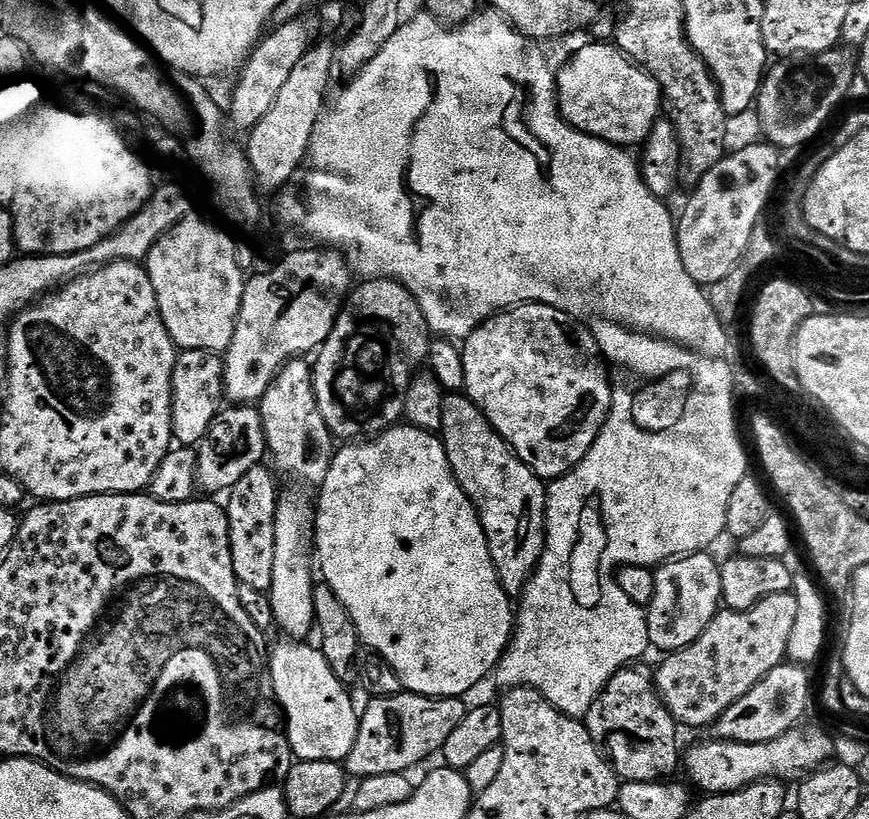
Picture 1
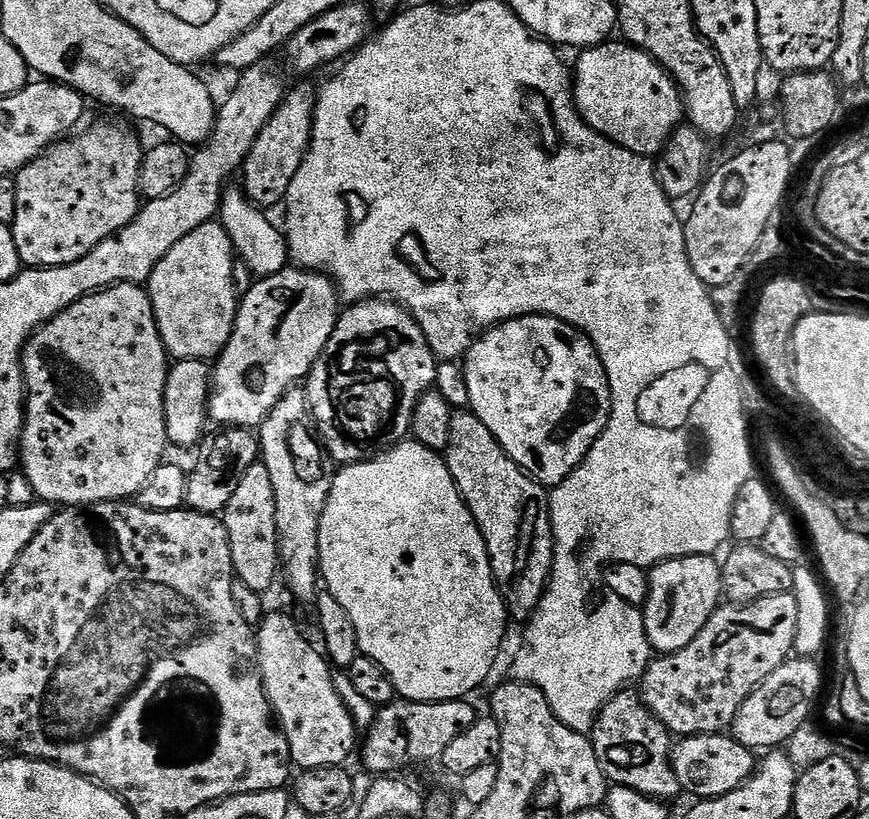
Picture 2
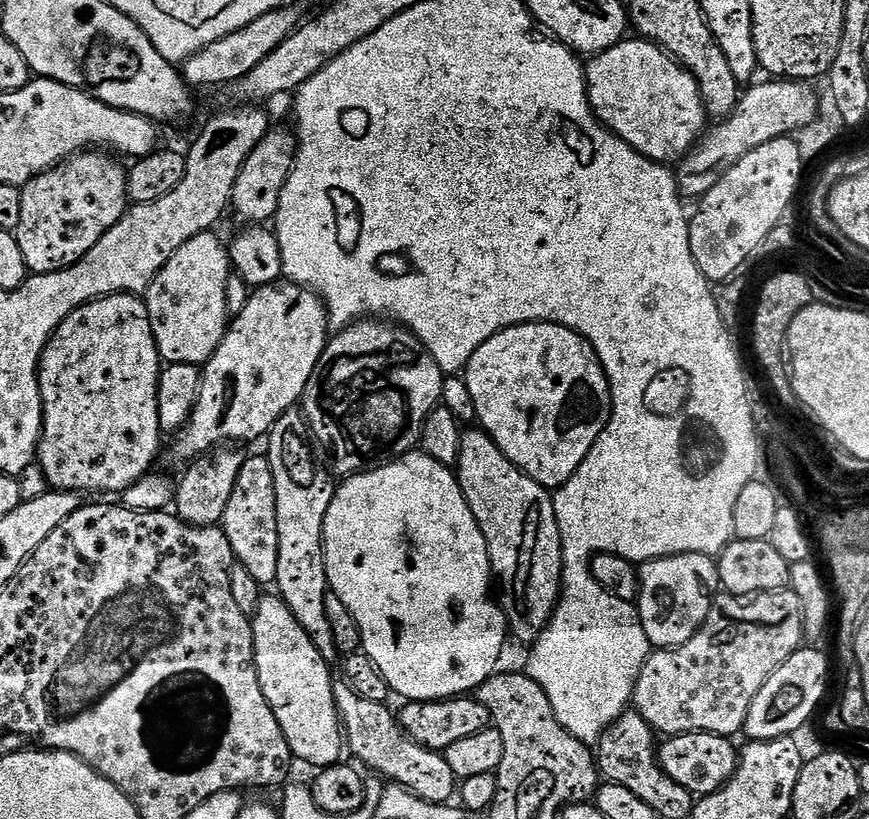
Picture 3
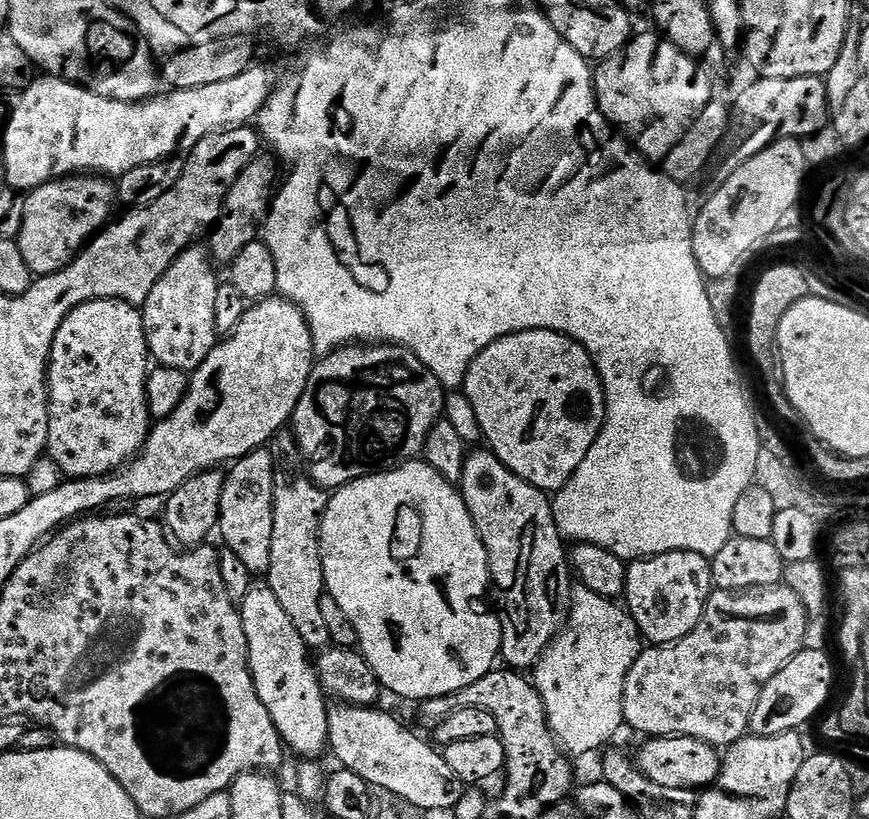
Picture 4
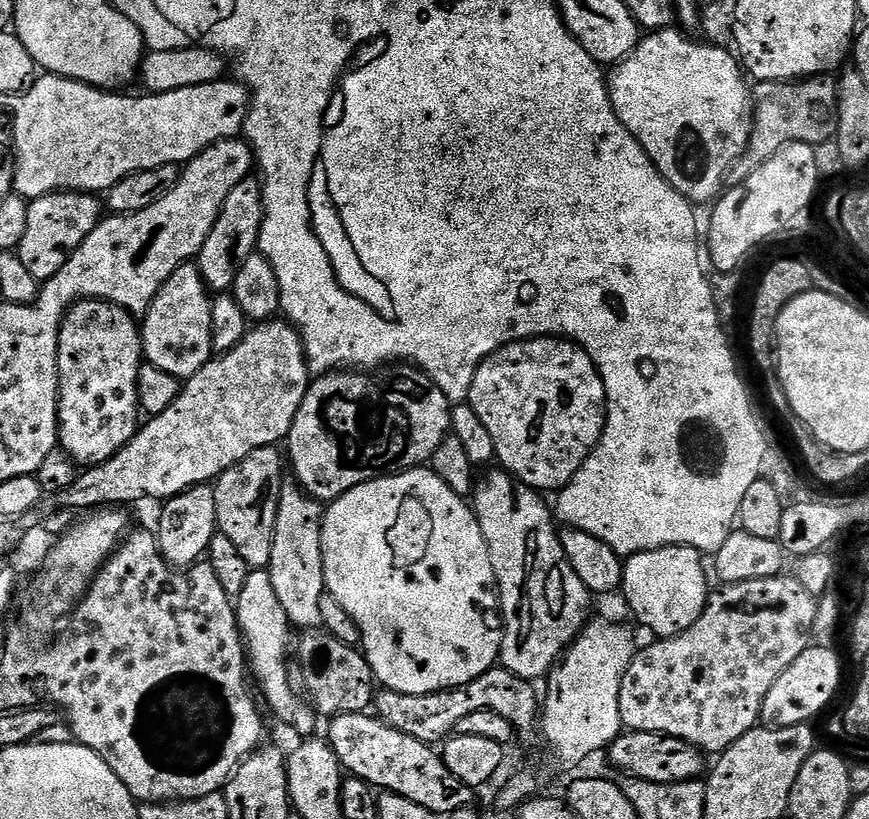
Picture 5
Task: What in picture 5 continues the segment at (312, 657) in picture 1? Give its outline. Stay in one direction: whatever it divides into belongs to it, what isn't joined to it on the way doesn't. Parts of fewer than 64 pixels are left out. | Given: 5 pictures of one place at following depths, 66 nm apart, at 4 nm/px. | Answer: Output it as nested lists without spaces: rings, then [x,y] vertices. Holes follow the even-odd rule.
[[[249,571],[246,586],[242,589],[242,594],[235,597],[234,607],[236,621],[240,624],[246,645],[247,663],[251,671],[252,668],[256,671],[256,680],[260,683],[259,695],[262,700],[264,695],[265,702],[272,707],[273,714],[282,723],[289,724],[296,732],[301,732],[301,737],[311,737],[315,733],[312,731],[316,728],[317,713],[307,699],[304,701],[291,688],[292,680],[288,677],[288,664],[290,668],[290,645],[293,643],[294,629],[286,618],[286,610],[282,610],[282,602],[278,602],[278,594],[274,594],[274,586],[270,582],[268,571]]]

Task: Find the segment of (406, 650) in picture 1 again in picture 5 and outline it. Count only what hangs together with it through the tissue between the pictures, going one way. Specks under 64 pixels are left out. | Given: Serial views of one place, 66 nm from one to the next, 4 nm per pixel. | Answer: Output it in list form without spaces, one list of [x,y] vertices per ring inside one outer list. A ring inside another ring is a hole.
[[[427,467],[410,468],[407,472],[397,472],[394,476],[379,476],[365,484],[354,486],[346,494],[327,505],[322,526],[322,562],[324,563],[324,586],[327,595],[338,598],[340,605],[354,618],[360,631],[360,644],[368,665],[372,667],[373,677],[380,680],[385,689],[402,694],[430,694],[447,688],[460,688],[474,682],[482,674],[497,667],[500,647],[504,641],[504,622],[500,610],[500,597],[496,591],[496,575],[490,562],[490,550],[482,534],[482,526],[469,501],[454,494],[442,478],[438,478]]]

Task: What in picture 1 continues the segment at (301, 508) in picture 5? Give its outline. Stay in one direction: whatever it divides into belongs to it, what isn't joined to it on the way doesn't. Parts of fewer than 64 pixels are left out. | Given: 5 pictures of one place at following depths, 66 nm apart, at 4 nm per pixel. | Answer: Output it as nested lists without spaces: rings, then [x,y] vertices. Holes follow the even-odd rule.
[[[307,359],[292,360],[276,375],[270,390],[258,402],[258,411],[275,471],[296,484],[316,490],[324,483],[332,465],[334,437],[326,426],[326,418],[322,418],[322,410],[318,410],[312,369],[313,365]]]

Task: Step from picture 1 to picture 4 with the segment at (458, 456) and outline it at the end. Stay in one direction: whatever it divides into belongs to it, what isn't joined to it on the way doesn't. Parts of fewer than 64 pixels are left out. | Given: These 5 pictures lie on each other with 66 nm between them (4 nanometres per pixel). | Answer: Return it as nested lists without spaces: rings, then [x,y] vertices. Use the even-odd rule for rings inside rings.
[[[480,450],[468,453],[458,491],[463,496],[470,510],[470,518],[474,518],[474,526],[486,546],[491,583],[495,591],[497,588],[504,595],[504,604],[508,607],[507,627],[504,629],[504,641],[500,647],[503,663],[508,663],[505,665],[512,670],[532,670],[546,649],[551,646],[553,638],[564,629],[568,614],[572,611],[574,573],[570,567],[570,556],[566,548],[564,552],[566,541],[554,522],[552,500],[539,488],[518,478],[518,474],[511,472],[496,457],[495,452],[476,451]]]

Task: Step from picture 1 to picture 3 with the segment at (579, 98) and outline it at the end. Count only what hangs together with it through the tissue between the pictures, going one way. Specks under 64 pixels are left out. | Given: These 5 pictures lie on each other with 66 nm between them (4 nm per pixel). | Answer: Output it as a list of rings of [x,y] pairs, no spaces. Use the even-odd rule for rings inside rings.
[[[635,39],[619,40],[614,46],[610,46],[610,50],[599,52],[587,61],[588,105],[601,124],[606,125],[615,136],[622,138],[634,150],[657,164],[672,166],[684,159],[706,131],[704,99],[696,79],[671,54],[650,40]]]

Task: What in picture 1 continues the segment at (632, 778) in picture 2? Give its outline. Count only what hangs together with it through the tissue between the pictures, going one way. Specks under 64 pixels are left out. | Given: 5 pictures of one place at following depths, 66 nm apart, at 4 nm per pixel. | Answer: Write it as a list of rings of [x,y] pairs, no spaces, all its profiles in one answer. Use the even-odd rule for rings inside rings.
[[[629,666],[624,668],[610,680],[604,688],[604,692],[592,709],[588,711],[586,723],[590,738],[602,749],[616,769],[616,775],[624,782],[646,782],[654,784],[667,781],[682,764],[682,747],[676,741],[676,731],[678,725],[670,714],[670,710],[665,706],[663,698],[656,691],[656,681],[651,671],[640,668],[644,666]]]

